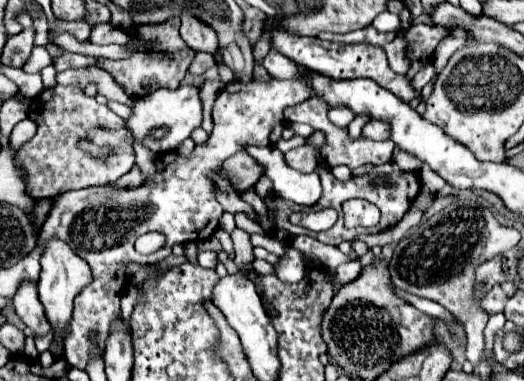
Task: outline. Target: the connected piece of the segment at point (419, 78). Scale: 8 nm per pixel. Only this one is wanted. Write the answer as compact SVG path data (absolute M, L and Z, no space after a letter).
M430 64L430 66L424 66L414 78L412 78L412 86L416 88L416 90L422 90L424 88L424 84L428 84L432 78L434 78L434 64Z

